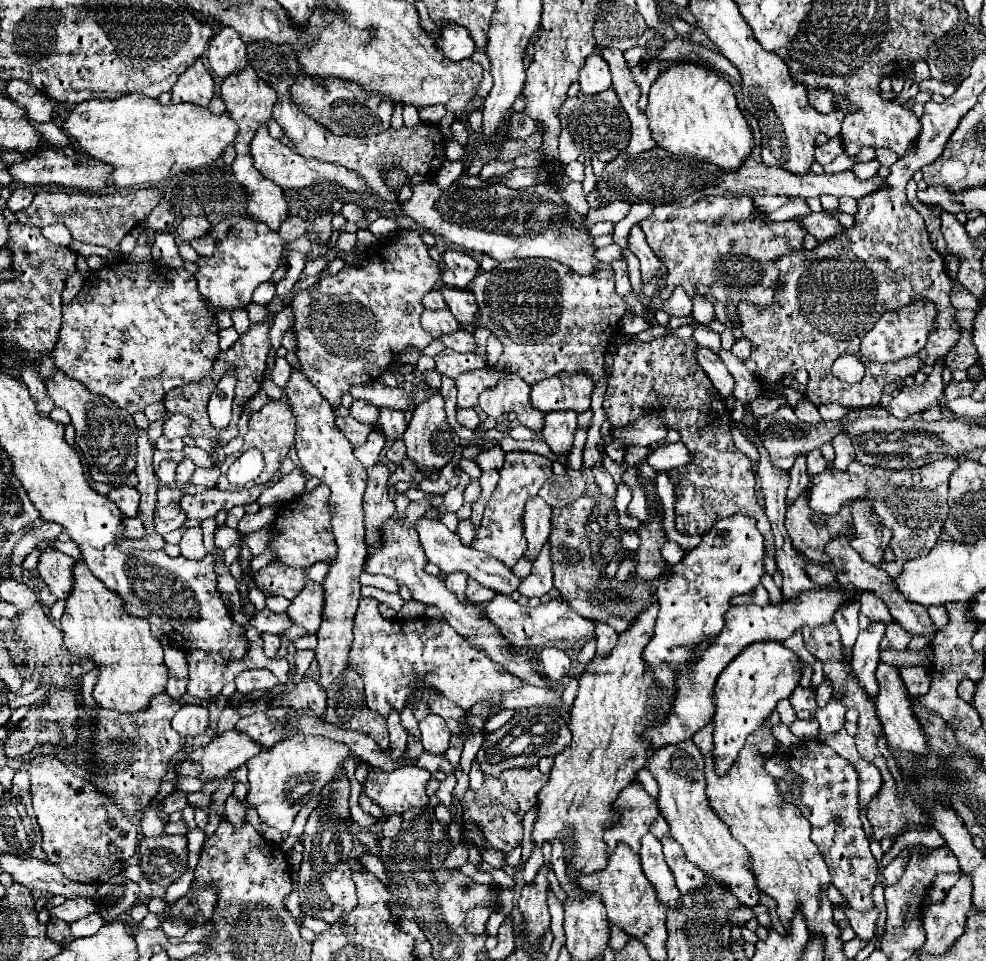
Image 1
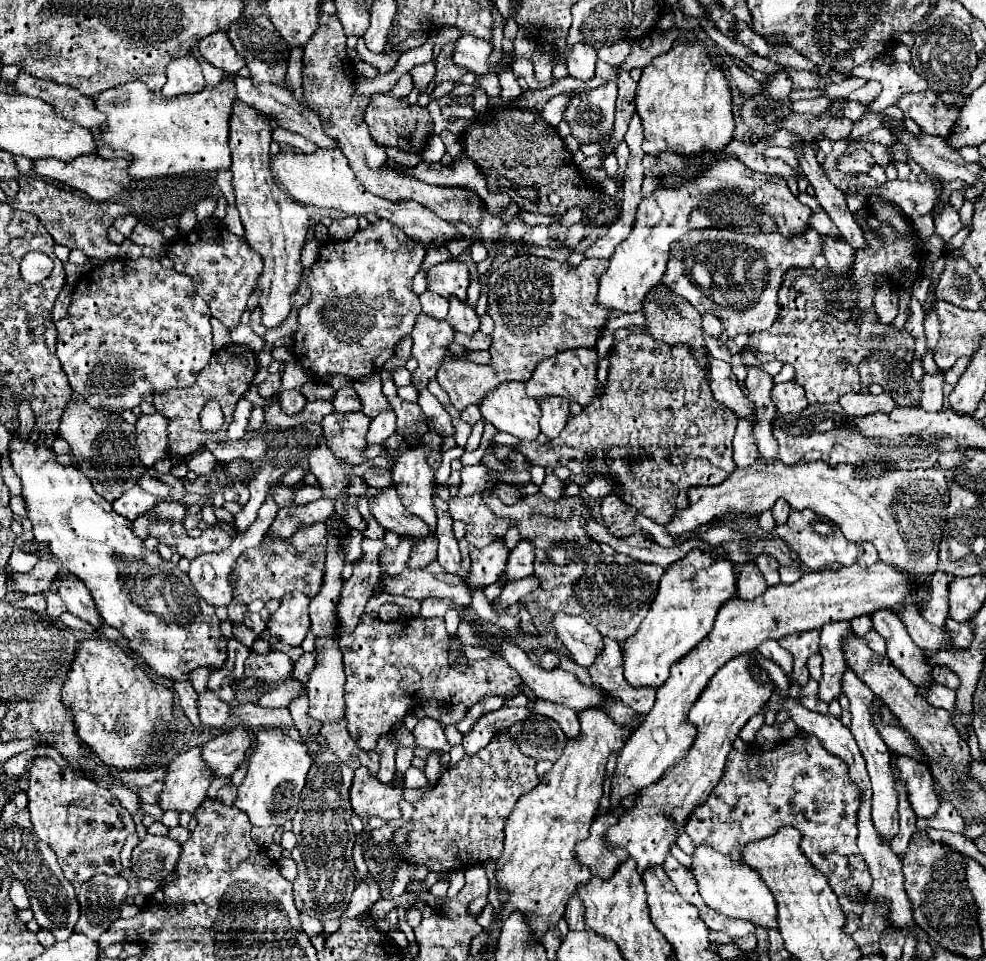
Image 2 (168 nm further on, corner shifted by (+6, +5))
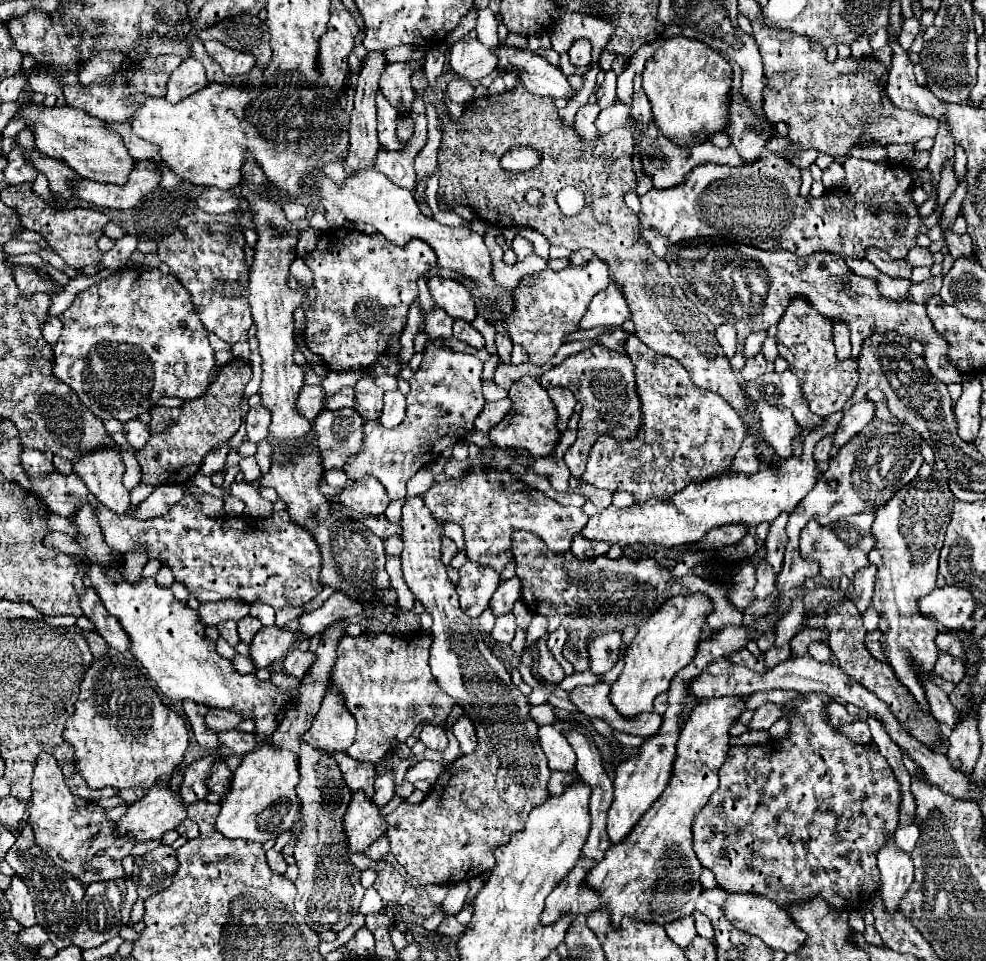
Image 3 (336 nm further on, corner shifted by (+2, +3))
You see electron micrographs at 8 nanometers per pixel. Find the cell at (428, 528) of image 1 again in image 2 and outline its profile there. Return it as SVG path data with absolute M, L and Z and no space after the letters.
M387 487L379 495L375 495L369 503L369 509L375 521L387 531L395 531L399 535L425 535L425 523L421 523L421 519L413 519L413 515L405 511L393 487Z

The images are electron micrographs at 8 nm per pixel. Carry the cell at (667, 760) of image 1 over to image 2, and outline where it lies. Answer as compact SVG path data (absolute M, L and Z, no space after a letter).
M697 847L691 873L697 879L703 901L717 913L751 921L763 929L777 929L777 905L773 893L747 863L733 863L733 859L725 859L725 855L713 851L713 847Z

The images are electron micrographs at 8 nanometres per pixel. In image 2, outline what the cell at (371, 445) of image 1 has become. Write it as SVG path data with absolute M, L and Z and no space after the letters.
M387 409L387 411L381 411L377 415L377 419L371 419L371 427L369 427L369 433L367 433L367 443L379 443L383 445L387 437L391 437L395 433L395 411Z

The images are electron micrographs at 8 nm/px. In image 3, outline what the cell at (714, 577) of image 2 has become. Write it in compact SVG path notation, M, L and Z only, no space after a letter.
M679 595L667 599L661 609L649 615L649 619L639 627L639 633L627 649L623 673L611 685L609 693L611 703L617 707L619 713L623 713L623 717L635 717L643 711L653 711L653 699L659 693L665 693L675 673L693 661L703 633L703 625L707 623L711 611L713 603L707 595Z

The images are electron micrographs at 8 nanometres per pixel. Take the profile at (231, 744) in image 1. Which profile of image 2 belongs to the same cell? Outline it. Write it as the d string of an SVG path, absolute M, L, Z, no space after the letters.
M193 747L165 767L165 787L159 793L157 805L163 811L193 813L205 799L211 781L209 775L205 777L205 767L201 767L201 749Z

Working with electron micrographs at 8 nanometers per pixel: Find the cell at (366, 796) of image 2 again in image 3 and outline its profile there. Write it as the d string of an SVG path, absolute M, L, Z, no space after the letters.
M353 793L343 819L351 853L365 851L371 841L385 833L385 823L381 823L381 819L381 807L373 805L373 799L363 793Z

